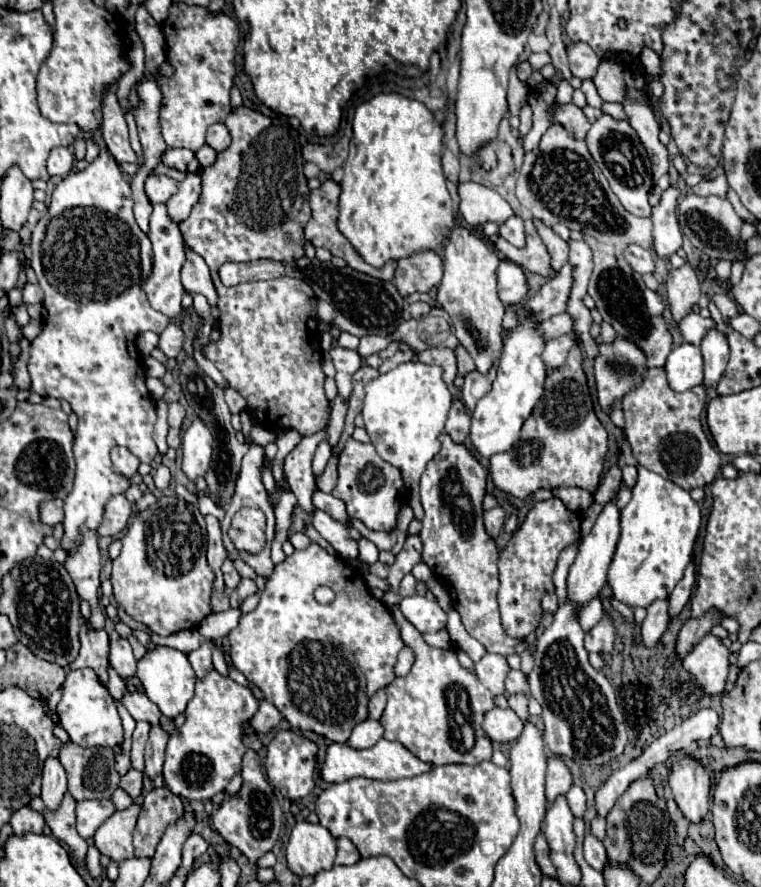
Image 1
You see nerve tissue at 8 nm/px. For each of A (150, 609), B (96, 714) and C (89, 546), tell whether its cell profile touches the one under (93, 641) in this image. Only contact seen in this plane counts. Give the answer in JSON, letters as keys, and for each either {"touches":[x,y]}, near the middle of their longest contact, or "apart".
{"A":"apart","B":{"touches":[95,674]},"C":{"touches":[92,628]}}

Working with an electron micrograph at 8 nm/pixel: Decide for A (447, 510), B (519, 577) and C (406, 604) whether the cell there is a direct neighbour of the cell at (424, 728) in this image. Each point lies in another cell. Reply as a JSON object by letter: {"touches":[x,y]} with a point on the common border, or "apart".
{"A":{"touches":[496,653]},"B":"apart","C":{"touches":[402,614]}}

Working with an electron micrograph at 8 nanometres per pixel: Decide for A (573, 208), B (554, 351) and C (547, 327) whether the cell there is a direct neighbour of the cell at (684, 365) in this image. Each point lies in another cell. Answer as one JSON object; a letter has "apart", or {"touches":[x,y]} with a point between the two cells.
{"A":{"touches":[667,357]},"B":"apart","C":"apart"}

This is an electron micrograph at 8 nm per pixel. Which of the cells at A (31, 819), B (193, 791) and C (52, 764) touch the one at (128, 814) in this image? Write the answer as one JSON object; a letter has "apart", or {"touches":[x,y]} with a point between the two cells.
{"A":"apart","B":"apart","C":"apart"}

